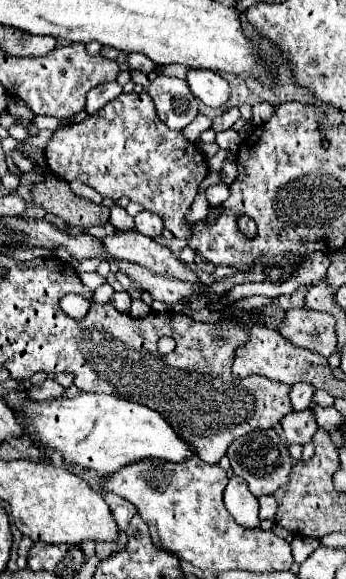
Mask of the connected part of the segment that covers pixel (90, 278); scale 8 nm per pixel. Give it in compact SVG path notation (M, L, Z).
M85 272L79 274L79 277L84 285L87 285L91 290L95 290L99 286L106 283L106 279L101 277L96 272Z

